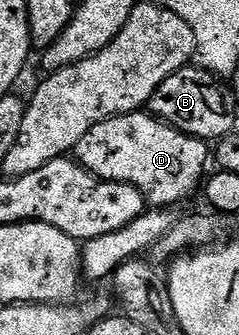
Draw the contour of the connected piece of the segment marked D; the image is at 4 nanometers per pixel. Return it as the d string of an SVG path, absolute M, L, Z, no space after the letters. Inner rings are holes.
M146 111L125 113L96 123L92 131L80 139L76 150L78 164L93 177L136 187L150 207L178 207L197 189L199 192L208 173L206 157L208 161L207 142L173 129Z

